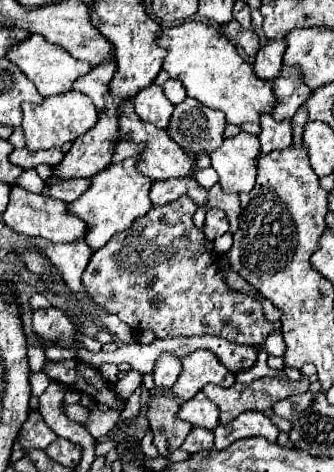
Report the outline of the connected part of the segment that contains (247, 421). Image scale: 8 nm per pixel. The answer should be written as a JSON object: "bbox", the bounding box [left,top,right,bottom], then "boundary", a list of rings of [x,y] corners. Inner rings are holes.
{"bbox":[213,411,279,451],"boundary":[[[245,411],[237,419],[233,419],[231,423],[219,425],[213,433],[215,433],[215,449],[221,451],[221,449],[227,449],[231,443],[235,443],[239,439],[255,437],[255,435],[261,435],[269,443],[275,443],[279,429],[263,413]]]}

